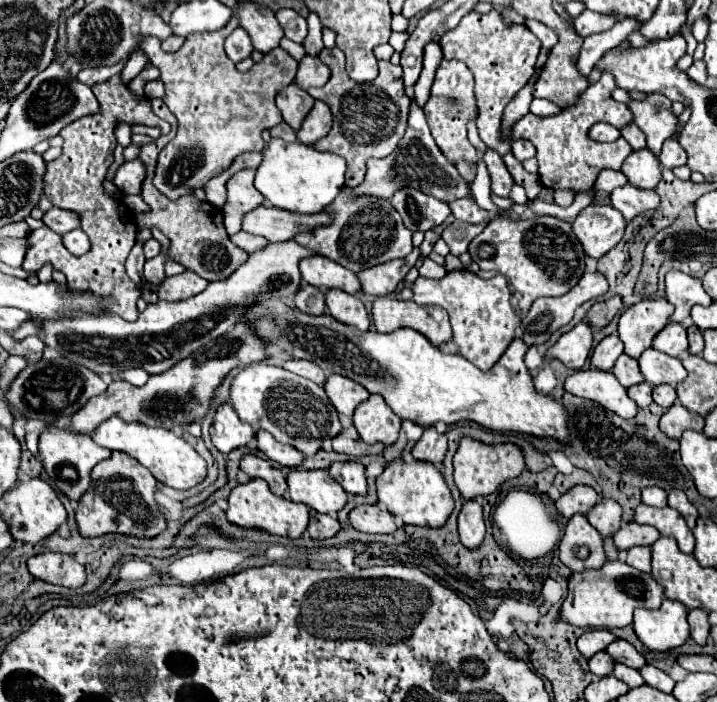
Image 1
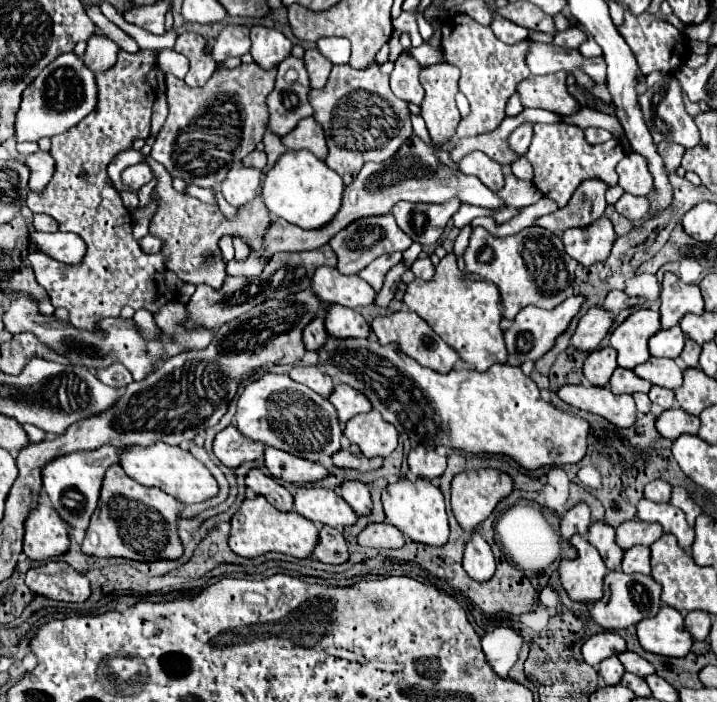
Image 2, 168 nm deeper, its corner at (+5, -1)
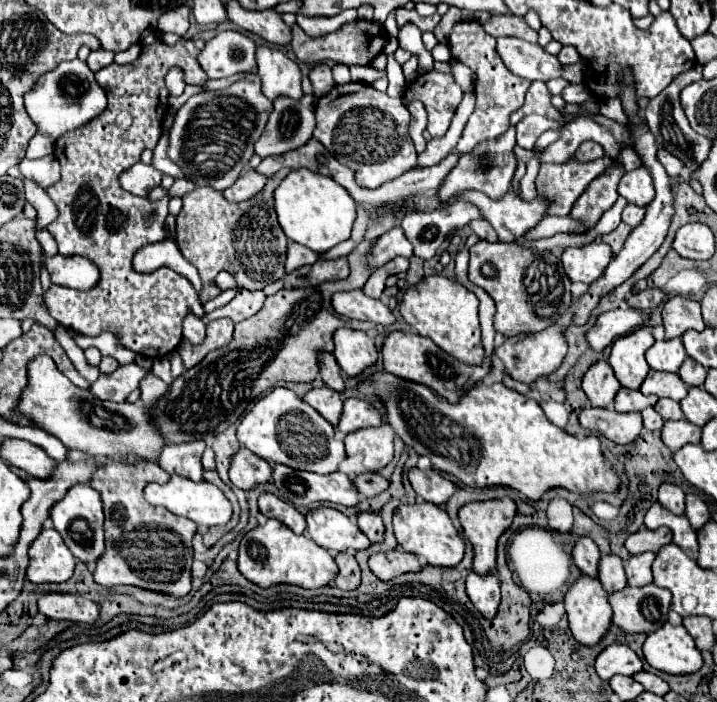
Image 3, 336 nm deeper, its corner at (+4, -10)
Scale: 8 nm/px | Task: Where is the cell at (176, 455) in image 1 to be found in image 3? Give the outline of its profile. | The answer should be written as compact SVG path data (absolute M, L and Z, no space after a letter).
M172 476L172 480L168 484L148 484L144 494L146 494L146 500L150 504L164 506L172 514L190 518L192 522L196 522L200 526L206 526L206 528L224 526L232 518L232 504L222 494L222 490L216 488L210 482L192 482L192 480L186 480L186 478L180 478L180 476Z

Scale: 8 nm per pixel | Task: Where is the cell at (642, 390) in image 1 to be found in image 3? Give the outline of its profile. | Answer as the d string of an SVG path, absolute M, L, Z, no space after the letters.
M654 408L642 410L642 418L644 418L644 428L646 430L662 430L662 426L664 426L662 416Z

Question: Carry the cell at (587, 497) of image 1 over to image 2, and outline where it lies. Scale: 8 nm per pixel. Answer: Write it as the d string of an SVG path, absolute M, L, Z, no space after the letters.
M585 503L573 505L563 517L561 517L561 535L563 539L571 539L575 533L587 535L587 527L591 525L589 519L589 507Z

